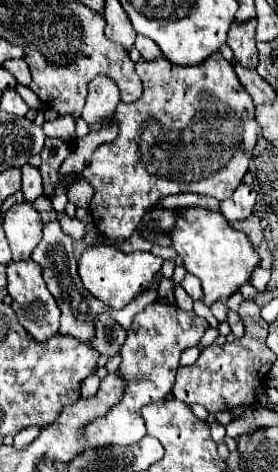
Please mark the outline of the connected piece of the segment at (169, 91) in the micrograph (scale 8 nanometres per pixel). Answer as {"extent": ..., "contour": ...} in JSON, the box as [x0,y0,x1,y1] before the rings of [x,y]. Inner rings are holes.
{"extent":[82,52,258,241],"contour":[[[214,52],[196,66],[178,66],[168,62],[166,58],[158,58],[152,62],[140,58],[136,62],[136,72],[144,86],[140,100],[132,104],[120,104],[116,116],[90,126],[90,131],[96,131],[106,124],[116,123],[120,126],[120,134],[114,142],[100,144],[92,154],[90,164],[82,170],[84,178],[94,188],[94,196],[88,209],[94,218],[96,228],[109,241],[128,238],[136,230],[146,210],[170,194],[195,193],[208,195],[219,201],[230,198],[248,170],[252,150],[258,140],[254,102],[240,84],[234,66],[226,62],[220,52]],[[146,168],[194,168],[194,176],[186,174],[186,182],[190,183],[185,183],[178,179],[150,174]]]}

